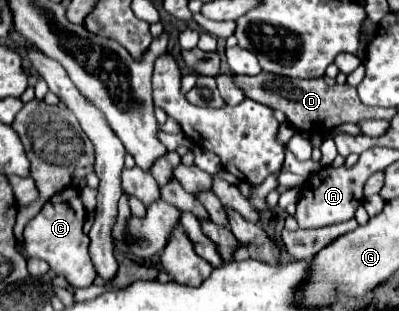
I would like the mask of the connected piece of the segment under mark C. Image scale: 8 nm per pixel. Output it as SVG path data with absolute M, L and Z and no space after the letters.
M68 187L66 191L60 191L50 201L46 201L40 213L24 229L28 255L44 259L56 275L62 275L70 283L70 287L90 287L96 279L96 269L88 255L88 235L82 231L84 219L86 209L80 201L78 189Z

